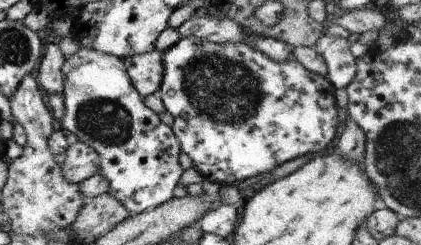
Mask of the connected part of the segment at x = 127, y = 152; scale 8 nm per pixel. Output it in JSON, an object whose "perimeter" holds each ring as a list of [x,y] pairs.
{"perimeter":[[[79,48],[62,65],[64,115],[57,126],[74,139],[92,147],[99,154],[99,170],[109,182],[108,191],[116,197],[132,217],[156,208],[173,198],[172,190],[180,182],[183,170],[178,161],[181,144],[171,126],[162,123],[158,113],[150,110],[141,94],[134,88],[125,59],[100,51]]]}

